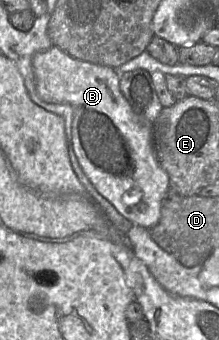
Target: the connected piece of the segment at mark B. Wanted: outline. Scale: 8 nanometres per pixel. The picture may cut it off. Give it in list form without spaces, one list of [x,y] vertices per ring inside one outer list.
[[[53,45],[46,51],[36,53],[32,58],[32,67],[35,75],[37,95],[45,102],[57,104],[69,104],[72,107],[73,149],[83,172],[90,180],[90,182],[93,184],[98,193],[100,193],[105,199],[107,199],[121,215],[123,215],[133,224],[144,227],[148,230],[157,225],[161,216],[162,200],[166,195],[166,193],[170,190],[169,176],[167,172],[161,167],[155,153],[153,143],[153,123],[134,112],[130,103],[127,101],[127,99],[124,97],[124,95],[120,90],[120,76],[117,73],[116,69],[110,66],[94,64],[91,62],[76,59],[70,56],[69,54],[65,53],[55,45]]]

